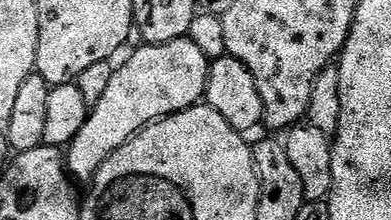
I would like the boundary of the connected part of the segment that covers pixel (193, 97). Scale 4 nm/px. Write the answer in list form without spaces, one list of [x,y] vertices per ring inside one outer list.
[[[183,37],[171,43],[152,43],[139,46],[139,48],[139,51],[131,53],[130,60],[123,67],[119,66],[115,70],[104,97],[100,97],[97,105],[87,114],[84,129],[80,129],[80,133],[76,133],[76,137],[68,145],[64,158],[75,180],[93,180],[98,170],[104,165],[104,161],[108,161],[112,153],[120,150],[139,131],[158,122],[159,119],[167,119],[169,115],[175,115],[203,102],[211,60],[201,51],[200,46],[194,44],[189,37]]]

